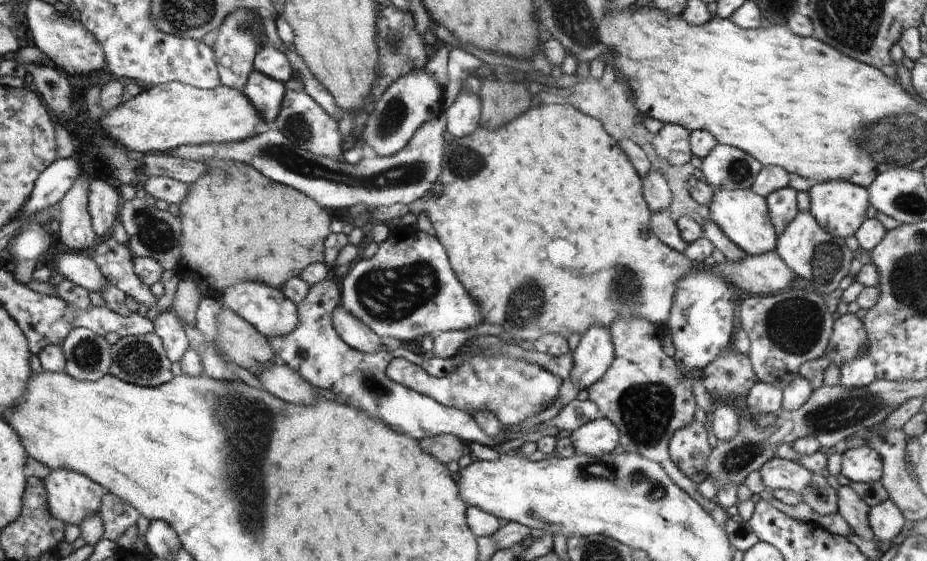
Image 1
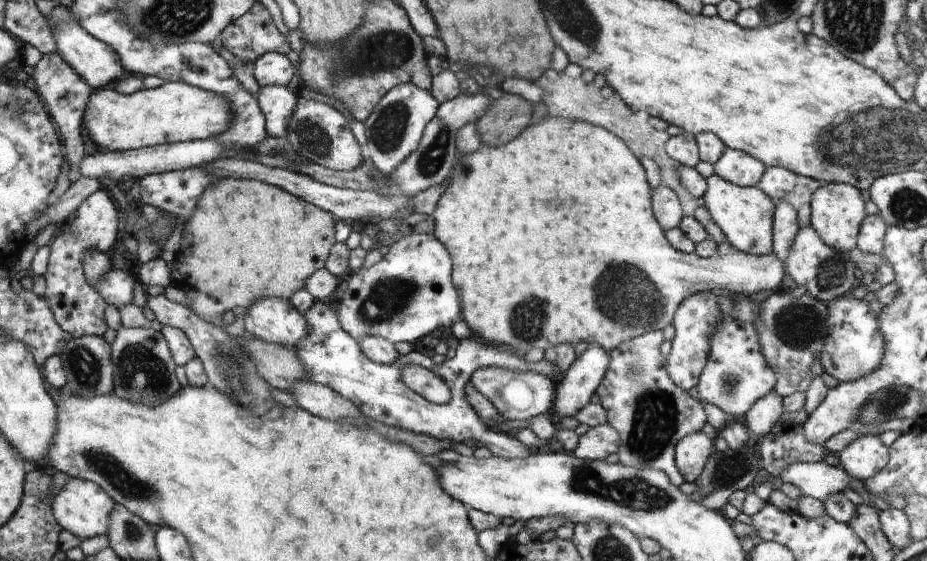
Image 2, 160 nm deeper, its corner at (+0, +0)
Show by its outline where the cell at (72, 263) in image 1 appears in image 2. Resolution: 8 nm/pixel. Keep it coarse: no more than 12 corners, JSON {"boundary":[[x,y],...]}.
{"boundary":[[110,269],[96,291],[107,305],[121,309],[132,303],[130,273]]}

